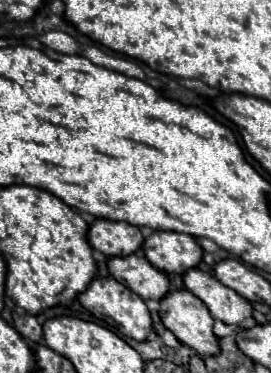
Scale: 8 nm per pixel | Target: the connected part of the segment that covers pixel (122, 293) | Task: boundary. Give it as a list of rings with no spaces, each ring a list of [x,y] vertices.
[[[94,278],[92,284],[88,286],[86,292],[82,292],[78,296],[80,304],[90,310],[96,318],[104,320],[106,324],[114,326],[120,334],[124,334],[126,338],[134,338],[138,342],[144,342],[148,340],[150,332],[152,332],[152,318],[150,318],[150,312],[144,304],[144,300],[134,294],[132,290],[128,290],[124,284],[120,284],[118,280],[114,278]]]

